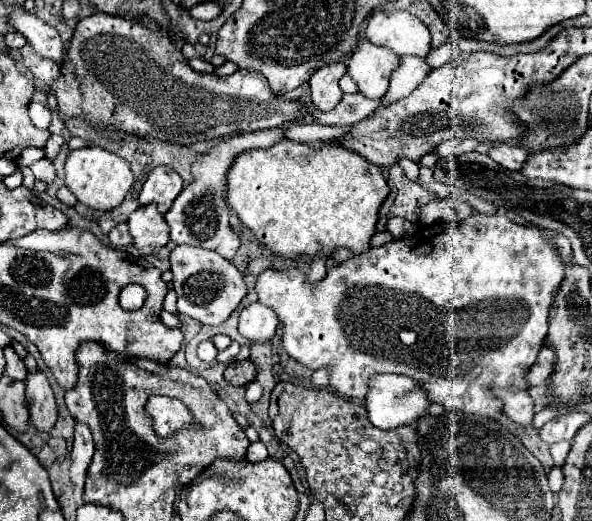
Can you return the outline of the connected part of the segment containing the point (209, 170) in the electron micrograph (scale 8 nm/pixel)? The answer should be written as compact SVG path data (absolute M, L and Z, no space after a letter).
M289 121L289 123L285 123L281 127L275 127L275 129L263 129L263 131L255 131L255 133L235 135L229 141L213 147L197 163L193 163L193 169L191 169L193 177L195 177L193 183L183 189L183 193L175 199L173 207L165 213L165 221L171 229L171 233L169 233L171 239L177 245L187 243L187 245L193 245L193 247L211 249L211 251L217 251L221 257L231 259L239 249L239 235L229 225L229 211L227 211L227 201L225 201L227 169L229 169L235 155L239 155L245 149L253 149L253 147L271 147L295 123L299 123L299 121Z

